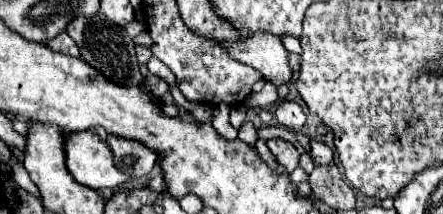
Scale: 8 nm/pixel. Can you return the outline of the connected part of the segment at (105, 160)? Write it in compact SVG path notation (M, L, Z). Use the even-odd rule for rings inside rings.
M67 132L65 134L65 160L73 178L93 190L111 190L127 178L115 168L111 150L93 132Z

